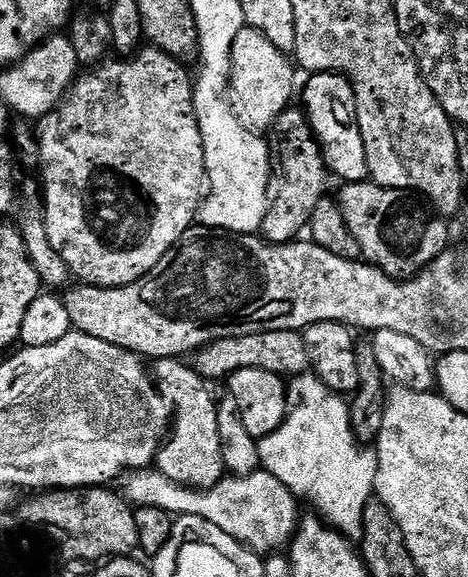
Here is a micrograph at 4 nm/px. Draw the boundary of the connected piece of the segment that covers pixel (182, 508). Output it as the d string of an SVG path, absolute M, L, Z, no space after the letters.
M156 469L132 472L126 481L123 493L130 504L163 509L174 517L197 515L200 519L211 521L211 525L223 529L223 533L235 537L235 541L262 557L284 552L297 534L297 497L277 477L264 469L241 477L227 475L215 486L206 489L181 487Z

